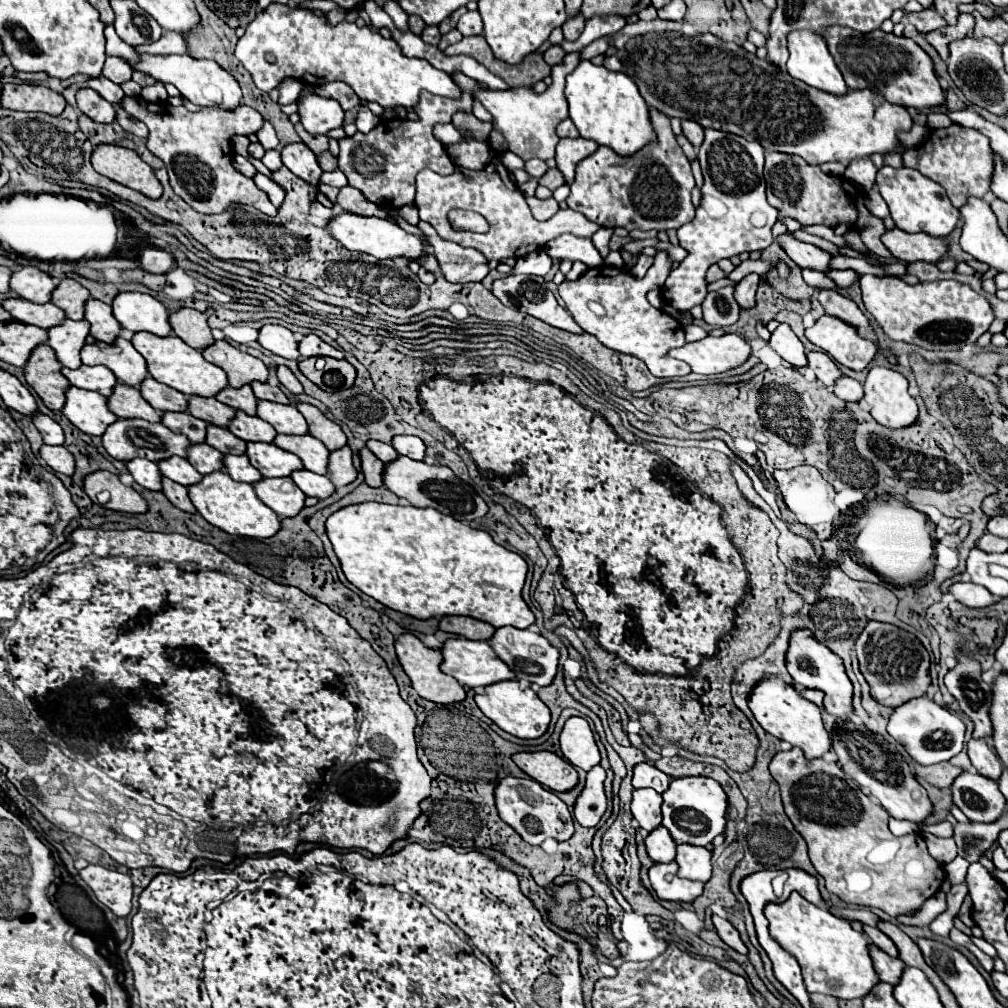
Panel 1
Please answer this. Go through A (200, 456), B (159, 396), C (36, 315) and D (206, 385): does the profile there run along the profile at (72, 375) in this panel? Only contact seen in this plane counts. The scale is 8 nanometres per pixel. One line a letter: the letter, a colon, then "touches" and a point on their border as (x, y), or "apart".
A: apart
B: apart
C: apart
D: apart

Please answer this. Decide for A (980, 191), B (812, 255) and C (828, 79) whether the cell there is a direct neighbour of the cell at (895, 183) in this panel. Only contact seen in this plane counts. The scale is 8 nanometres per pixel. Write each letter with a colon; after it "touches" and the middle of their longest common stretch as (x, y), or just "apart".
A: touches (935, 182)
B: apart
C: apart

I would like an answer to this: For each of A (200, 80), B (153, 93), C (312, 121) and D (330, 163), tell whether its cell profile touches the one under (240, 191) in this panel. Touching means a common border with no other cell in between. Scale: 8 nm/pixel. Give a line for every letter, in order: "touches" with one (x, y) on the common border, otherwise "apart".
A: touches (221, 106)
B: touches (151, 101)
C: apart
D: apart

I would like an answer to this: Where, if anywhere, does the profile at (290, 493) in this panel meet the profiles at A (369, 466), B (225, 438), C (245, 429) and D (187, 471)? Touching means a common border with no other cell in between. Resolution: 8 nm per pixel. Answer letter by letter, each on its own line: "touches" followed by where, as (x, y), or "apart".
A: apart
B: apart
C: apart
D: apart

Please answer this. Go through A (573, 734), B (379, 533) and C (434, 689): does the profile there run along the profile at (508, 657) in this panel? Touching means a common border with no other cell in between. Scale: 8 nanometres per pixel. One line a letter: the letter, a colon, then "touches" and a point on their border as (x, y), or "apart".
A: apart
B: touches (512, 626)
C: apart

